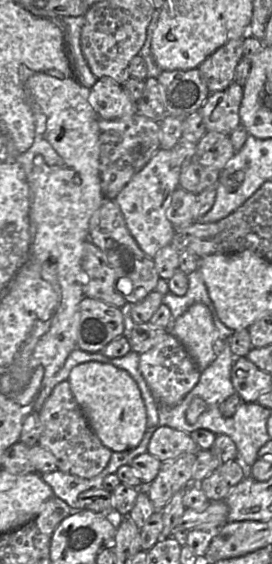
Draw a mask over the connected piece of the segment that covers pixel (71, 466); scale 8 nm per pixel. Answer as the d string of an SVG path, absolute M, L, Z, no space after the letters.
M68 380L55 386L43 404L39 416L42 422L42 434L38 445L54 455L57 470L90 479L97 476L107 466L112 451L101 443L89 427L79 404L71 392Z

